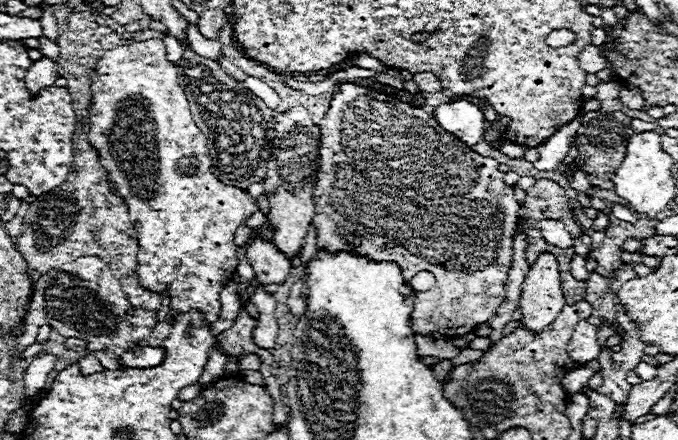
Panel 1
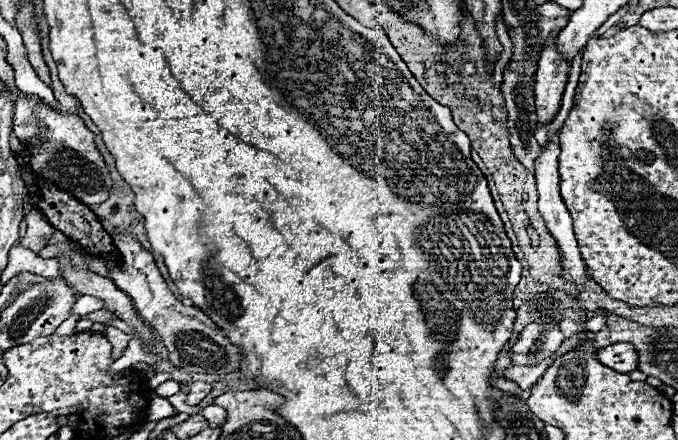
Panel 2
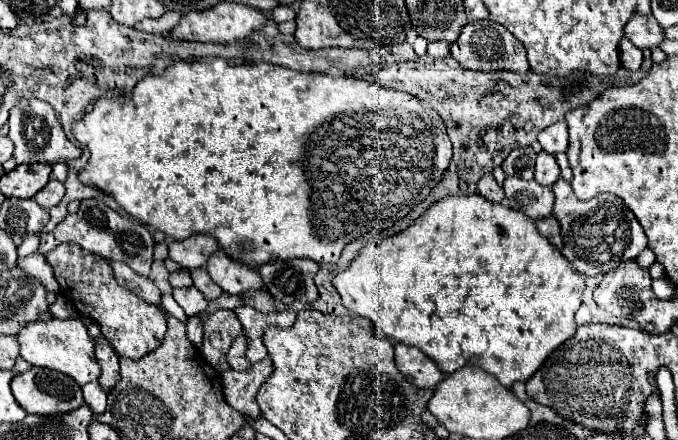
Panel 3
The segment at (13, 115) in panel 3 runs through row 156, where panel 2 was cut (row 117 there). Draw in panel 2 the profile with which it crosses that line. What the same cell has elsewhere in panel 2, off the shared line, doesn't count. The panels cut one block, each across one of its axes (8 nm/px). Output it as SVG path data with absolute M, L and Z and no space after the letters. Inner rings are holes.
M20 94L14 114L14 134L30 146L32 168L42 178L50 178L58 188L64 188L88 206L102 204L110 198L114 184L110 178L110 170L96 148L96 136L84 126L78 116L52 110L36 96L28 98L26 94Z

